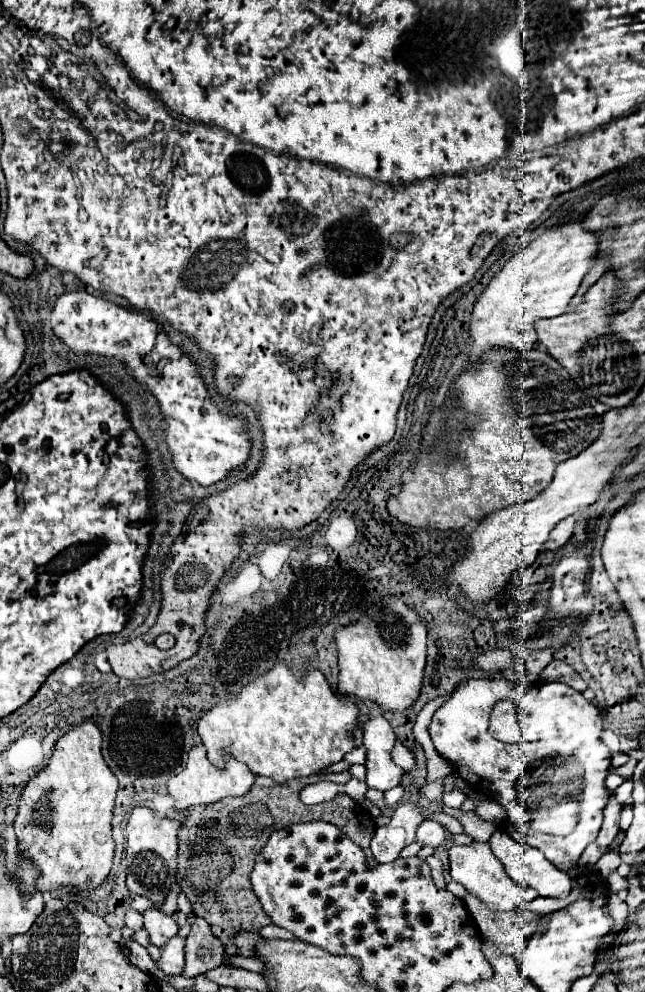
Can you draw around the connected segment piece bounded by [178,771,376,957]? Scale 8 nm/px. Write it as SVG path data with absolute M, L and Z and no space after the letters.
M348 771L320 773L318 777L300 777L298 781L290 781L286 785L278 785L268 777L256 777L254 789L250 789L246 797L228 797L226 801L218 801L214 805L190 809L190 813L184 813L184 827L180 829L178 837L178 883L184 895L190 899L192 911L198 917L206 919L208 925L214 929L214 935L224 943L226 957L238 955L238 947L234 945L232 935L240 931L258 933L262 927L272 923L252 891L250 873L254 869L258 853L262 851L262 847L274 831L290 827L294 823L328 821L336 825L354 843L358 843L364 849L366 857L374 861L370 853L370 839L374 837L376 825L366 807L358 805L346 795L338 795L332 801L314 805L314 809L300 801L300 789L308 783L346 783L348 779Z

